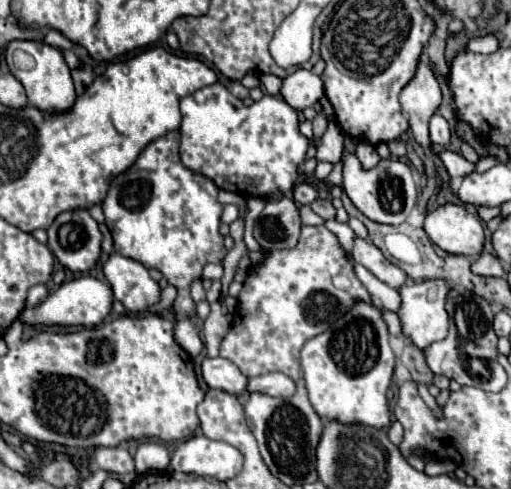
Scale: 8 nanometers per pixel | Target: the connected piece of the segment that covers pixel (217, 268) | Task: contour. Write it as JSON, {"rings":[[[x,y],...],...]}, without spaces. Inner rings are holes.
{"rings":[[[207,264],[202,273],[202,279],[220,280],[224,270],[222,264]]]}

